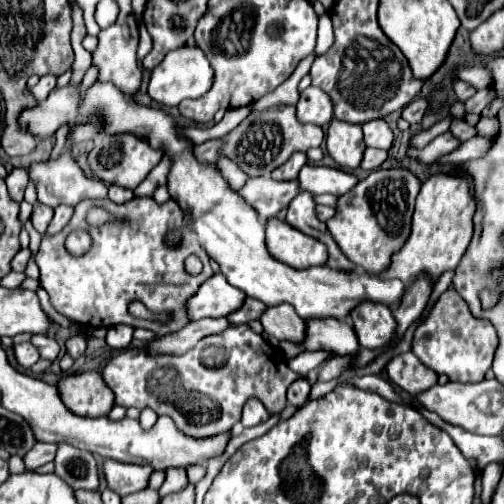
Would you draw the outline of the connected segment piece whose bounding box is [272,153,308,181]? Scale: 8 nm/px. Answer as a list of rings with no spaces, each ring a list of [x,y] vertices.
[[[294,153],[282,167],[274,169],[272,171],[272,179],[276,181],[290,181],[290,179],[296,179],[296,175],[300,173],[300,169],[306,165],[306,155],[304,153]]]

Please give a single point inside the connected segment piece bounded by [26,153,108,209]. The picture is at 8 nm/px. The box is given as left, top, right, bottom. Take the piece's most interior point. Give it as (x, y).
(59, 181)

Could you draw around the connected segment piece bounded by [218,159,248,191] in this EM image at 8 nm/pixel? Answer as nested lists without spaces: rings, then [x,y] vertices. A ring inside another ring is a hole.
[[[220,159],[218,161],[218,167],[222,169],[222,175],[230,181],[230,185],[238,191],[240,187],[244,187],[244,181],[248,181],[248,175],[242,169],[238,169],[236,165],[232,165],[232,163],[226,163],[224,165],[224,161],[228,161],[228,159]]]

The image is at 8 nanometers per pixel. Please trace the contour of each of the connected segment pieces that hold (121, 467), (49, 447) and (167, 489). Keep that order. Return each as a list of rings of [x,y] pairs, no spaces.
[[[104,459],[102,463],[104,479],[108,489],[118,493],[120,497],[140,491],[146,487],[152,467],[132,467],[132,463],[116,463],[112,459]]]
[[[36,443],[26,455],[24,455],[24,465],[28,471],[34,471],[42,467],[48,461],[54,461],[56,455],[56,445],[54,443]]]
[[[168,467],[168,471],[164,471],[166,473],[166,479],[164,479],[164,483],[162,483],[162,487],[158,489],[158,493],[164,497],[164,495],[168,495],[168,493],[174,493],[174,491],[180,491],[186,483],[188,483],[188,479],[186,479],[186,469],[182,467]]]

